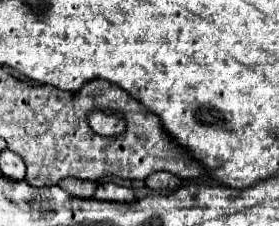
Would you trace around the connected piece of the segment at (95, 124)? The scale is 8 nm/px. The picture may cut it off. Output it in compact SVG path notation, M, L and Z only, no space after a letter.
M99 112L99 114L89 116L89 126L97 134L101 134L101 136L113 136L113 134L121 134L123 132L125 122L117 114L103 114L103 112Z

